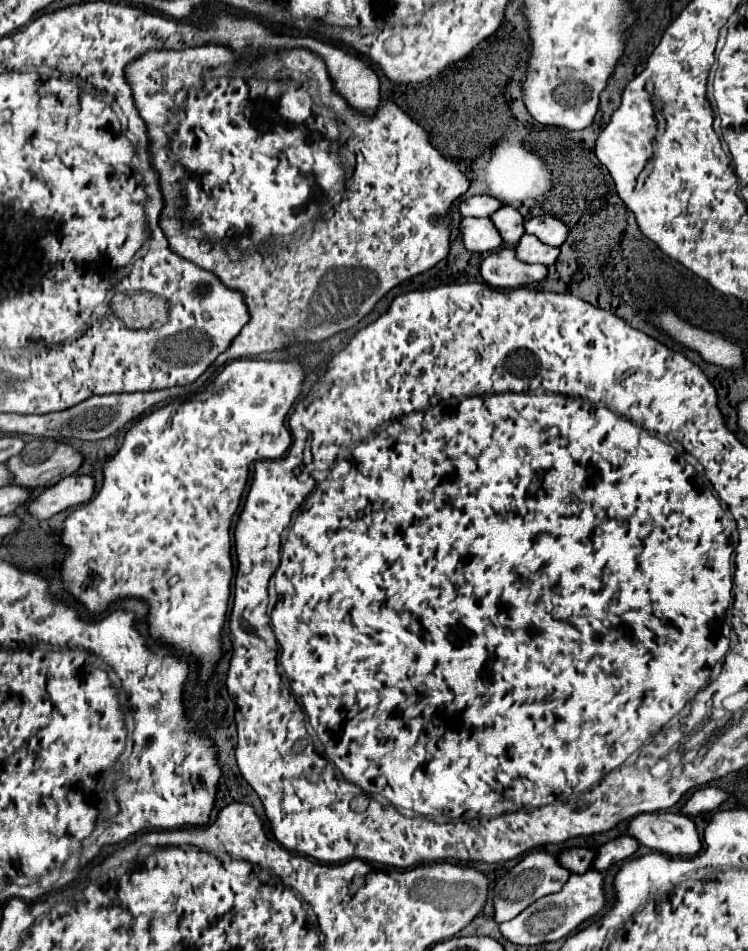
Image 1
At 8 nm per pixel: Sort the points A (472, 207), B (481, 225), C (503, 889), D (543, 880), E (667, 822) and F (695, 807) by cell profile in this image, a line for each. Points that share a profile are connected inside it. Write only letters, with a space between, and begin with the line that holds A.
A
B
C D
E
F

